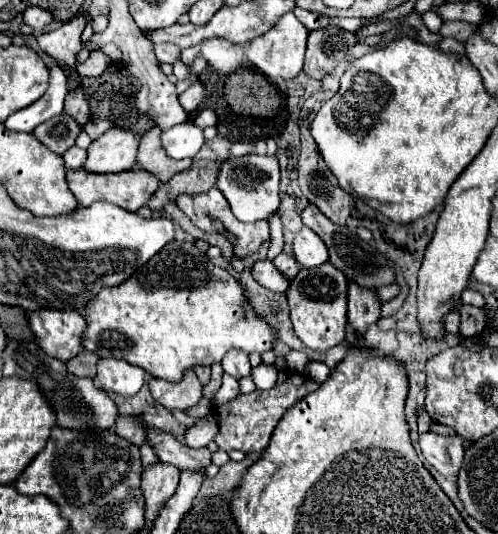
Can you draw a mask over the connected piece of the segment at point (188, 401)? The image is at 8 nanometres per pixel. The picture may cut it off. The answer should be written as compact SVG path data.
M193 370L179 384L159 380L159 378L151 378L149 388L151 388L153 398L161 406L165 406L167 410L187 412L191 406L195 406L203 398L203 384L197 380Z

